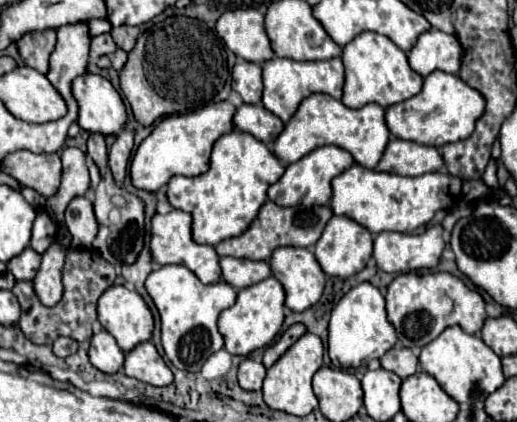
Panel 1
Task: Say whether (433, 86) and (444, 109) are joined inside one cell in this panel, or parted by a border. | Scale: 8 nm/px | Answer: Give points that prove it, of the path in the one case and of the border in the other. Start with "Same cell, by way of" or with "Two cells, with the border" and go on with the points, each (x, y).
Same cell, by way of (438, 98)

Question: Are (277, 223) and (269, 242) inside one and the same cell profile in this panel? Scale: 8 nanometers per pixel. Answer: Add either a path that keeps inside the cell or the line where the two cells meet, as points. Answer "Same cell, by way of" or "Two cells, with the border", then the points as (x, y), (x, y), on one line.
Same cell, by way of (270, 233)

